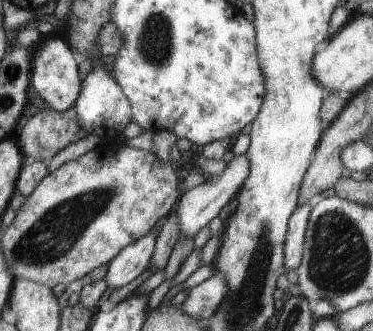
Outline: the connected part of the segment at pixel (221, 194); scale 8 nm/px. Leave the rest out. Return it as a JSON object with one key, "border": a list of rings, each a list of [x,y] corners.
{"border":[[[247,154],[236,155],[226,163],[226,168],[221,174],[208,177],[206,183],[193,187],[183,194],[179,198],[179,205],[176,207],[179,226],[181,226],[180,230],[182,231],[180,238],[182,234],[189,237],[195,236],[202,227],[208,225],[215,216],[218,216],[221,209],[239,193],[244,181],[250,176],[249,172],[250,161]]]}

